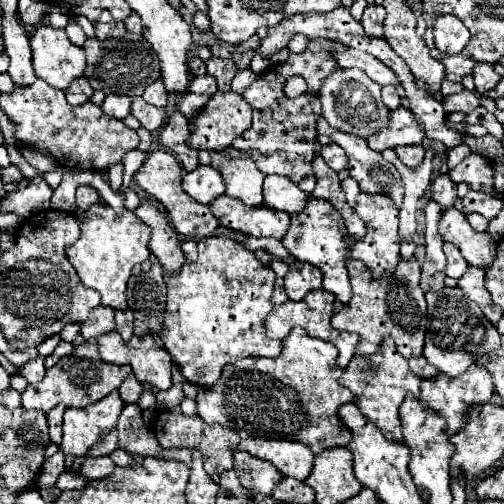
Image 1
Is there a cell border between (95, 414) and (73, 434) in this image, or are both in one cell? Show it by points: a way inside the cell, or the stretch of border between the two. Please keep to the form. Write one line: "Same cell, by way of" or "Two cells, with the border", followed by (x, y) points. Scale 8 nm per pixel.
Same cell, by way of (88, 429)

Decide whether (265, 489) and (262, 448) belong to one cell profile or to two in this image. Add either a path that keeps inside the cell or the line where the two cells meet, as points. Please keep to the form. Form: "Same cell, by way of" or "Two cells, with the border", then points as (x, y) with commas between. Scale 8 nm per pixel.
Two cells, with the border (238, 448), (240, 451), (247, 451), (250, 455), (258, 457), (258, 459), (269, 461), (283, 475)

